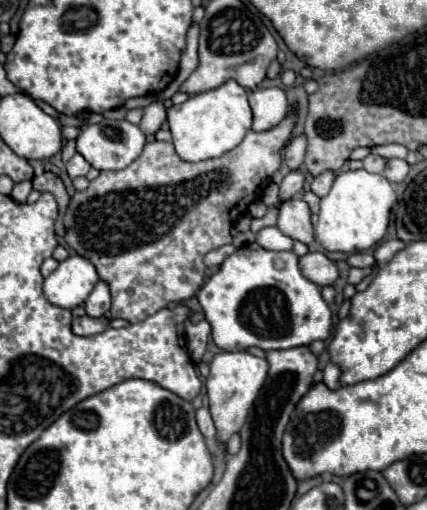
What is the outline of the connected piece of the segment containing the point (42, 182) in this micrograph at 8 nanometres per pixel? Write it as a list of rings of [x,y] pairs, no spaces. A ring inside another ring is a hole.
[[[45,171],[45,173],[37,175],[37,177],[33,177],[33,189],[37,189],[37,191],[49,191],[49,193],[55,195],[55,199],[59,203],[59,219],[57,219],[57,225],[55,225],[55,233],[59,237],[63,237],[63,233],[65,233],[63,215],[65,215],[65,209],[69,205],[69,195],[67,195],[67,191],[63,187],[63,181],[55,173]]]

